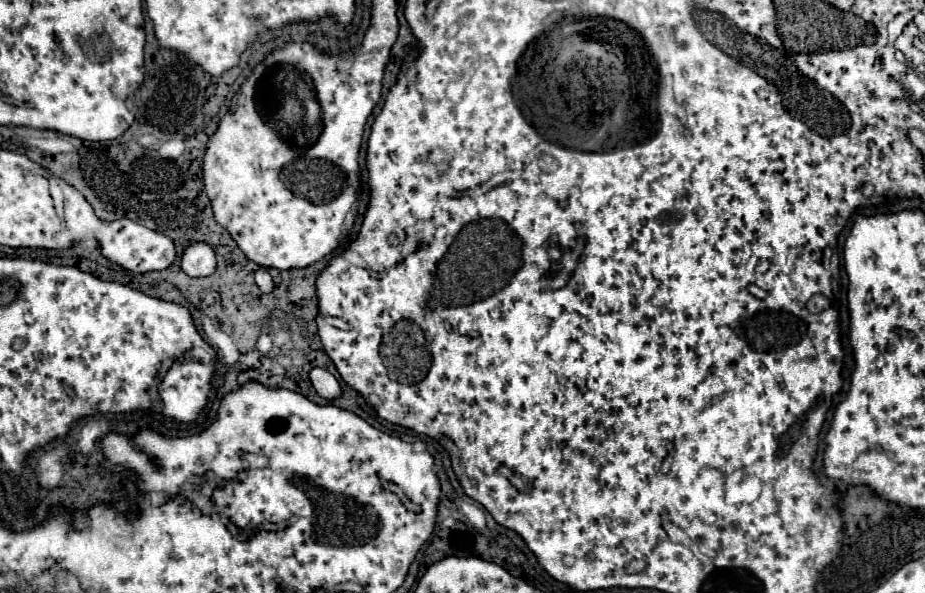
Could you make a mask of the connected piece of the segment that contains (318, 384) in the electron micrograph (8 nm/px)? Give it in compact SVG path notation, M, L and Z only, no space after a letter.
M315 367L315 369L309 371L309 379L311 379L311 383L313 383L319 397L323 397L327 401L333 401L333 399L337 399L341 395L339 381L329 371Z

